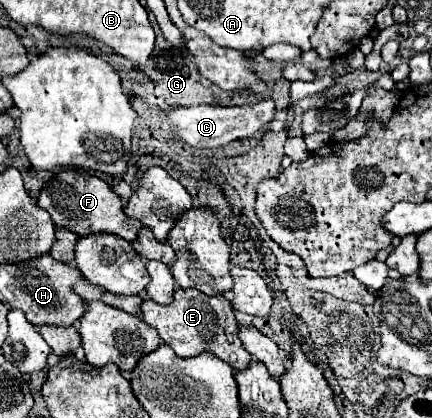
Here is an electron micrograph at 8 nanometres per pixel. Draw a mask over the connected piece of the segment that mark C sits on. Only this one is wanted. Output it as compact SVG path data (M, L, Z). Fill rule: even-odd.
M268 98L250 106L232 106L232 108L208 106L208 104L190 106L190 108L174 108L166 112L166 118L168 118L168 124L178 130L178 134L182 136L186 144L194 148L218 148L232 140L254 136L262 126L274 120L274 114L276 114L274 100Z

